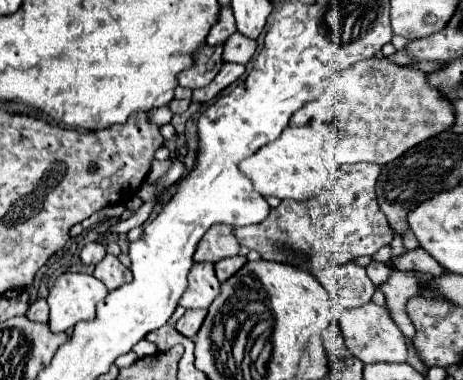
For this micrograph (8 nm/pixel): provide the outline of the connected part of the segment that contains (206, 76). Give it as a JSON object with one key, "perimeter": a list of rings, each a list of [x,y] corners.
{"perimeter":[[[207,43],[201,45],[195,53],[195,65],[183,73],[179,73],[179,85],[181,87],[189,87],[189,89],[201,89],[205,85],[209,85],[217,71],[221,71],[221,51],[223,47],[209,47]]]}

